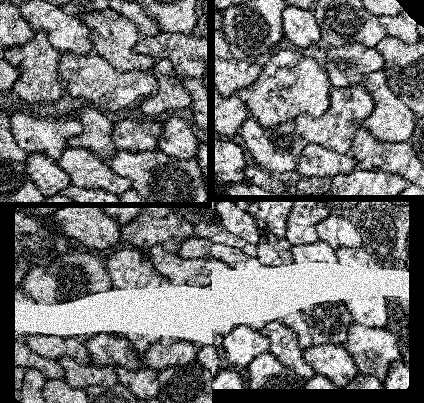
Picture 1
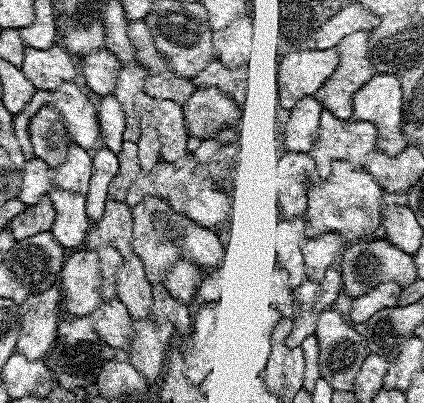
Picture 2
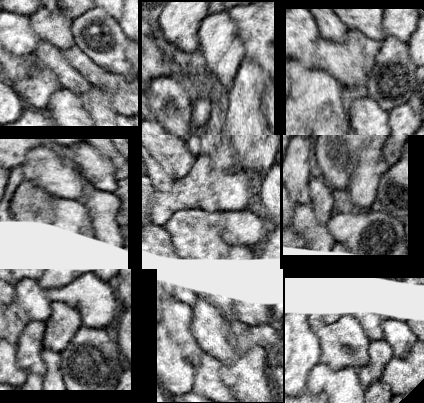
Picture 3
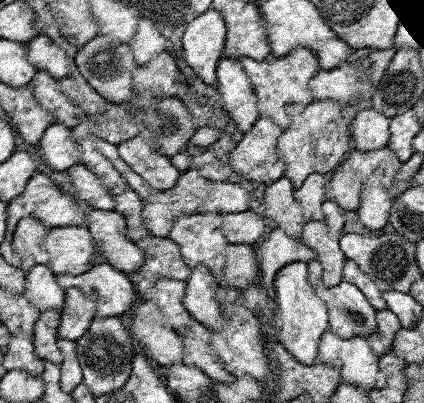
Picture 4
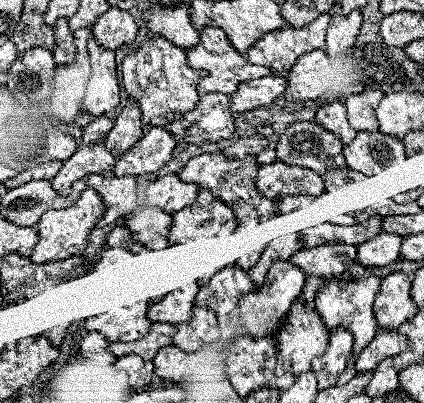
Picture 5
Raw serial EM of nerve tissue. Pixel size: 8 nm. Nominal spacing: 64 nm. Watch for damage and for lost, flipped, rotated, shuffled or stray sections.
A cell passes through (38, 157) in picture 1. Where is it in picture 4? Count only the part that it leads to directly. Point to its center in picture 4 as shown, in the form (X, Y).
(196, 355)

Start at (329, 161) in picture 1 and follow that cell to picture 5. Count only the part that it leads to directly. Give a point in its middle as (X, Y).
(256, 93)

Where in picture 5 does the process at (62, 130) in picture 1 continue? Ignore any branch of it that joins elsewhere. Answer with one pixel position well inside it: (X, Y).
(124, 320)

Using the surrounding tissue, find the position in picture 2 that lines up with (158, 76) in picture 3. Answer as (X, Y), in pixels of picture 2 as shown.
(221, 88)

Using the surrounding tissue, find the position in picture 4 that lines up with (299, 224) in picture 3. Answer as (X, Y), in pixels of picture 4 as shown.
(312, 237)

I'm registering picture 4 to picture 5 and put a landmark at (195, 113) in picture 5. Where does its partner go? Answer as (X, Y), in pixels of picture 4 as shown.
(270, 155)

